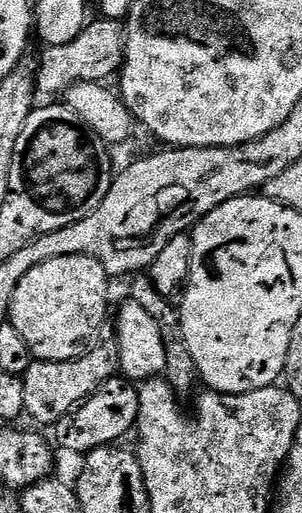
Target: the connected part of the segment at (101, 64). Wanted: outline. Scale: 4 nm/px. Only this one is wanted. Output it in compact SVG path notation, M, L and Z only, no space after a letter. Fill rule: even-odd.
M99 20L89 21L80 35L70 44L48 46L45 54L38 61L36 83L41 95L63 95L71 86L79 82L107 83L108 77L119 75L124 65L126 47L126 30L119 21Z

